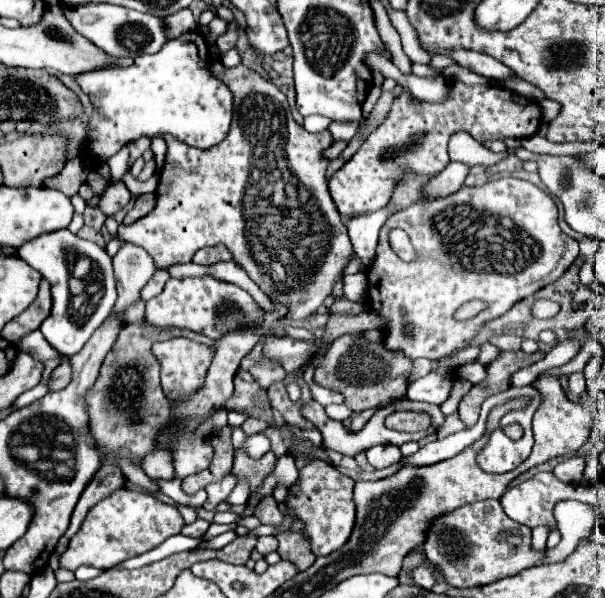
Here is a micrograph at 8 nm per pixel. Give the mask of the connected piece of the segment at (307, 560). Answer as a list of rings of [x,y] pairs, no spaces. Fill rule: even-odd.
[[[284,532],[278,536],[278,554],[282,560],[292,562],[300,572],[310,568],[316,560],[316,556],[310,552],[310,544],[306,544],[306,538],[296,532]]]

